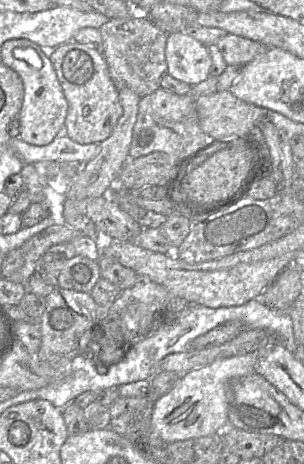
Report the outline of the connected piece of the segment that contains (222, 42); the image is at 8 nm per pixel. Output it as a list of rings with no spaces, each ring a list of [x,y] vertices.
[[[226,34],[215,42],[227,66],[243,67],[263,53],[267,47],[235,34]]]

